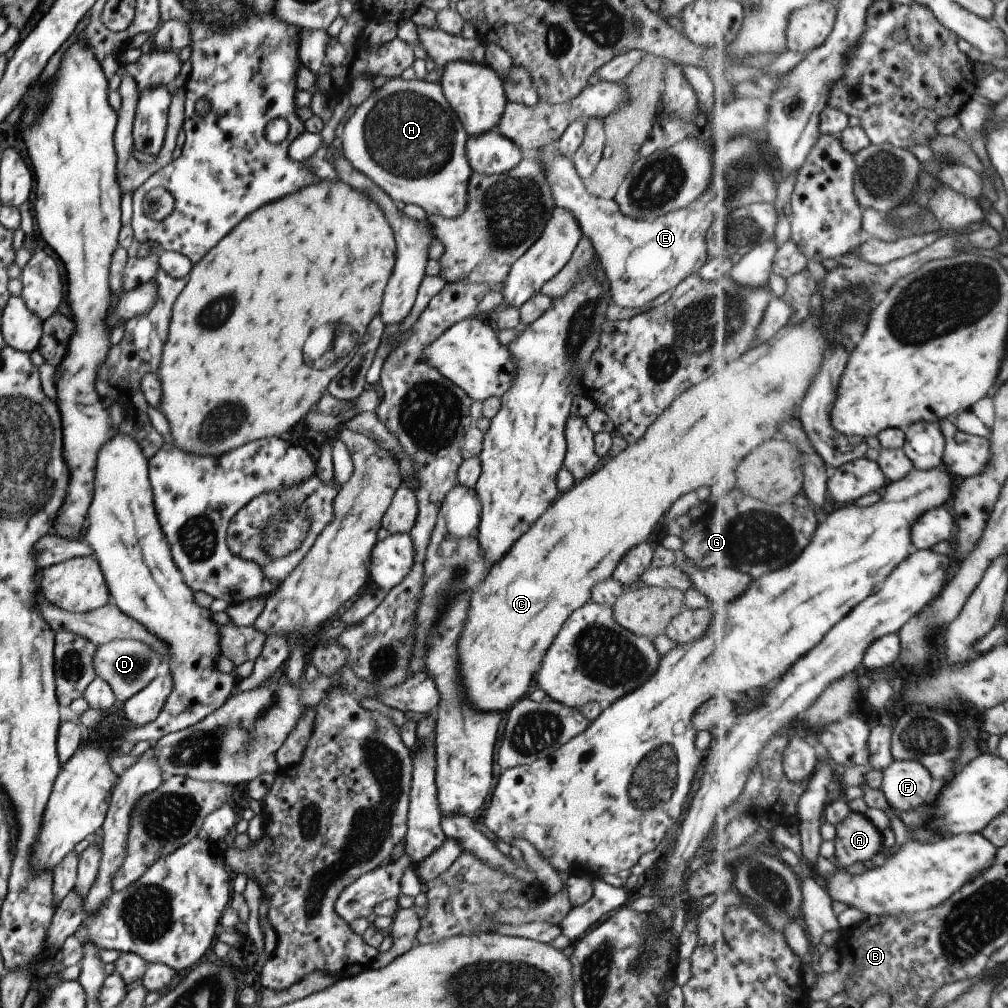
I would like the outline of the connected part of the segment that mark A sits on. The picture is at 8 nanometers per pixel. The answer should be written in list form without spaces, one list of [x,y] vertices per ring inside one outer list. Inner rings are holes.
[[[856,811],[836,825],[835,861],[840,868],[862,862],[871,866],[872,858],[884,849],[882,830],[866,816]]]

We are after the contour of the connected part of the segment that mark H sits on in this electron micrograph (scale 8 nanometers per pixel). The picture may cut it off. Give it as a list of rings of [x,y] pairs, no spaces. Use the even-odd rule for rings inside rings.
[[[401,77],[388,78],[382,87],[372,90],[348,118],[342,128],[342,140],[343,156],[394,201],[417,204],[428,215],[442,218],[464,214],[468,206],[468,180],[473,171],[466,158],[468,135],[446,100],[440,83],[431,83],[425,78],[411,81]]]

